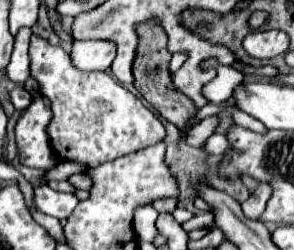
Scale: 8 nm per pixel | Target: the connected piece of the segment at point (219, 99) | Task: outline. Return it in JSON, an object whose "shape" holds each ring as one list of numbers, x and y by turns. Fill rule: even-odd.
{"shape":[[215,58,206,59,201,63,201,67,202,69,213,67,217,70,217,77,213,81,209,81,207,87,203,89,207,101,213,103,213,105,225,103,231,97,231,93,235,89,235,83,241,81,241,75,237,75,237,69,221,65]]}

